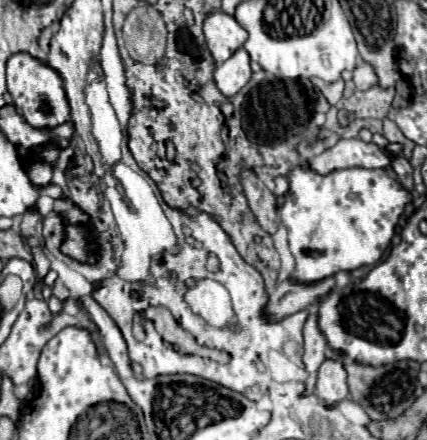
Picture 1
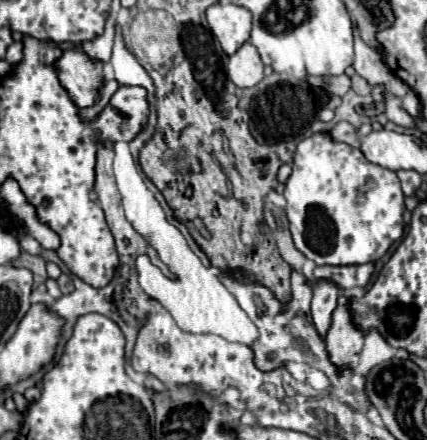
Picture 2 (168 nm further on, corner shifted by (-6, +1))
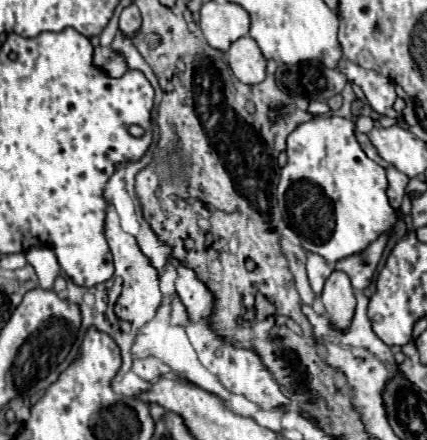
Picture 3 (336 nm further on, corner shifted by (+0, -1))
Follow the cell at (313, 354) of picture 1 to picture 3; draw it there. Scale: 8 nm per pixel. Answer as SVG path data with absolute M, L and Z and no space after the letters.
M307 253L307 273L309 273L309 283L313 287L313 291L317 293L317 297L323 291L323 283L329 277L329 273L333 271L333 267L323 259L317 257L317 253Z

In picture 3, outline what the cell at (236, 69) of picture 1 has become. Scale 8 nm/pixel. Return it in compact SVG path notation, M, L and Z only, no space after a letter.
M249 35L239 37L231 45L227 55L229 55L229 67L233 69L235 77L241 83L255 85L265 79L267 61L265 57L261 57L261 49L257 49L257 43Z

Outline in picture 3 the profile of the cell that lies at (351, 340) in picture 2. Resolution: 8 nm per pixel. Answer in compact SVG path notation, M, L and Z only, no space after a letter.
M333 271L321 293L321 301L325 305L327 315L331 315L331 321L337 329L347 329L355 311L355 295L353 287L349 283L349 277L341 271Z

